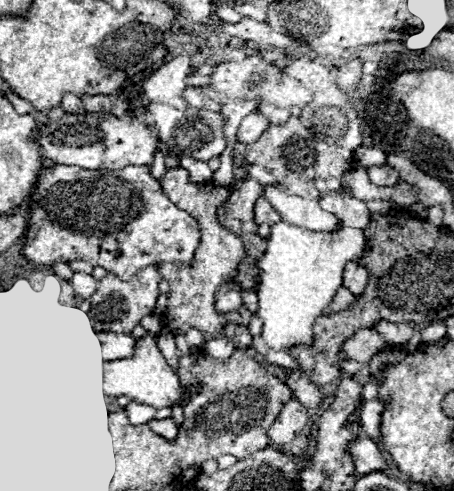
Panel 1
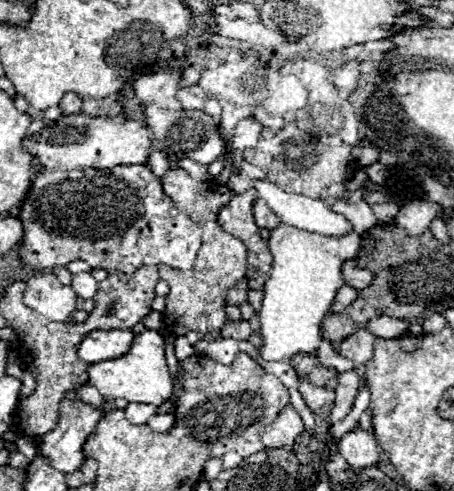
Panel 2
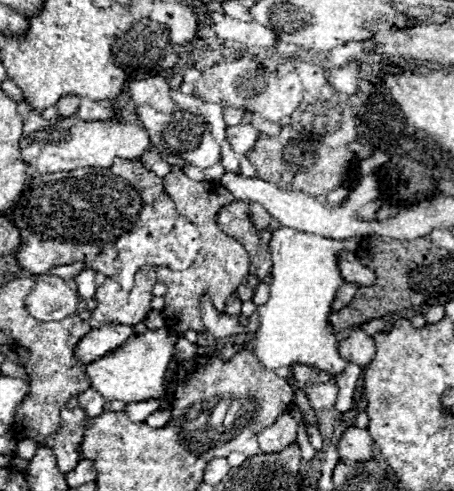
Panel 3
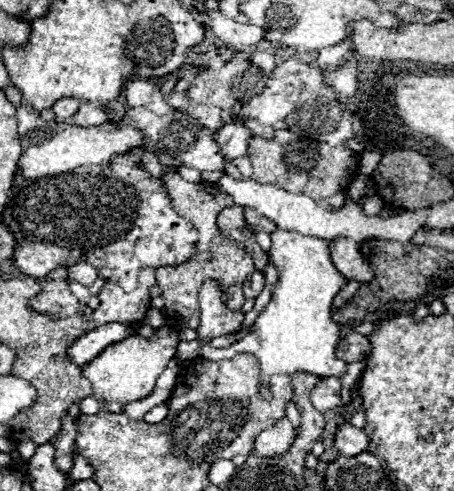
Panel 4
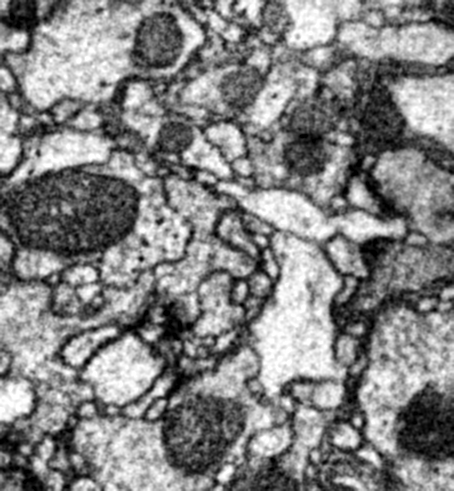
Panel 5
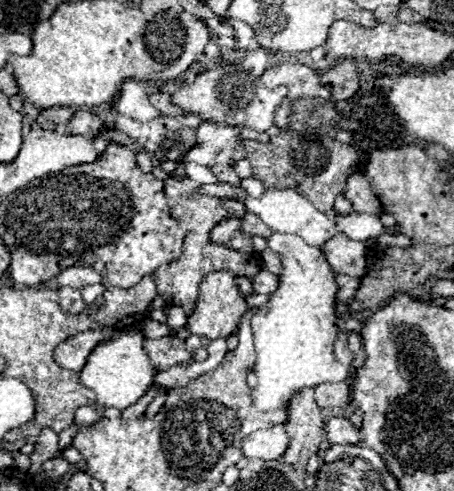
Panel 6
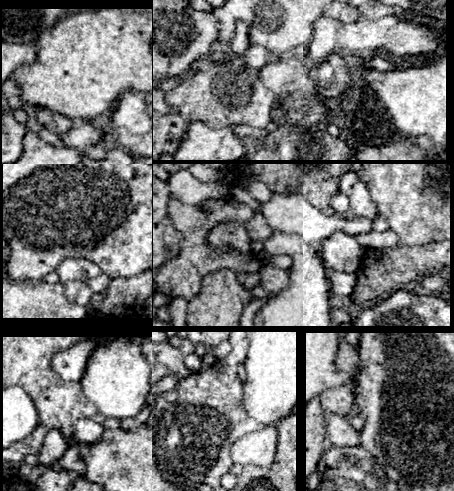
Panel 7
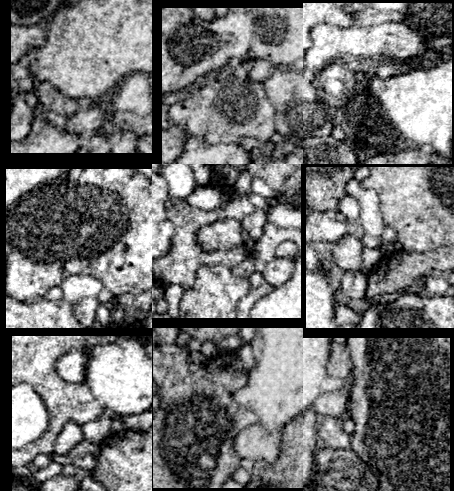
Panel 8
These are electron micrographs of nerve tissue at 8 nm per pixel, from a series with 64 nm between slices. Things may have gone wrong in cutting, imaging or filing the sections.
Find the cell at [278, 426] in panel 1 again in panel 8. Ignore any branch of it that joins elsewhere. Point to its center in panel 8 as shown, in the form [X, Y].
[253, 443]

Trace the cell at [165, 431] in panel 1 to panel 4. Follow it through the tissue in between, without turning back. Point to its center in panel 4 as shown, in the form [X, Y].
[156, 416]

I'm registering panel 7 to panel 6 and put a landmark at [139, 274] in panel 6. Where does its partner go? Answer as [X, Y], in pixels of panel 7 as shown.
[141, 264]

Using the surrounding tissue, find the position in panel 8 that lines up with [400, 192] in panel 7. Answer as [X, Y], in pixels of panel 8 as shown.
[407, 196]

